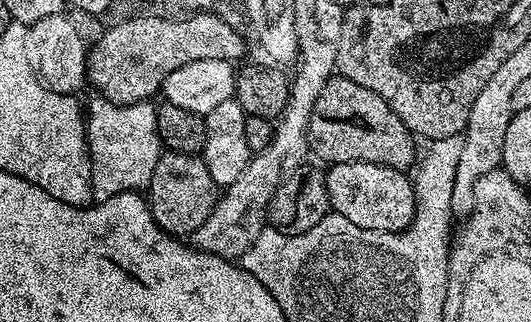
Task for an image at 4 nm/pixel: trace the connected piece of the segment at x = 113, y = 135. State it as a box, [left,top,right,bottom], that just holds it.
[85,95,163,202]

